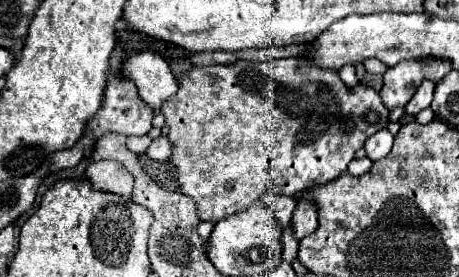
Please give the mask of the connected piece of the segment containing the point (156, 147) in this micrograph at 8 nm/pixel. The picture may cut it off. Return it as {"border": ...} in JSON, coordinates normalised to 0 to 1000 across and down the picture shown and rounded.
{"border":[[[344,495],[327,516],[318,560],[340,581],[366,581],[375,567],[375,516],[366,509],[366,495]]]}

